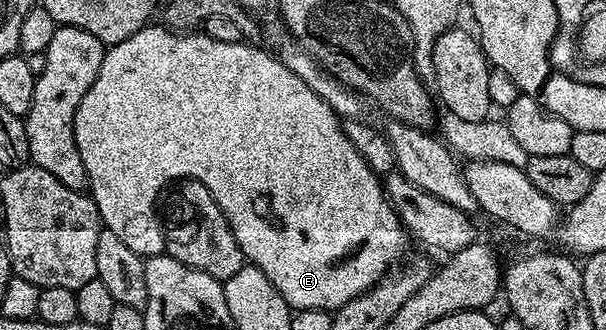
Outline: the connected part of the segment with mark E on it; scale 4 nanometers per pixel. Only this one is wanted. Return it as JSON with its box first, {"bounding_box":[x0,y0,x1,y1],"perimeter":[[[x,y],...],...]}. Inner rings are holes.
{"bounding_box":[74,25,410,313],"perimeter":[[[149,25],[143,27],[134,37],[126,37],[126,41],[111,44],[105,50],[102,69],[98,69],[98,77],[94,77],[94,85],[82,97],[82,101],[76,110],[74,117],[74,133],[78,153],[82,153],[82,165],[86,165],[88,174],[88,191],[100,214],[101,224],[107,230],[118,233],[134,253],[143,256],[146,249],[152,243],[152,231],[148,226],[152,223],[152,210],[157,210],[158,200],[162,192],[169,186],[170,181],[181,179],[197,179],[214,197],[214,201],[222,209],[230,229],[234,233],[234,241],[242,249],[247,262],[251,266],[262,269],[266,277],[270,277],[270,285],[282,293],[282,297],[288,306],[296,311],[309,311],[318,309],[335,313],[345,307],[356,297],[375,287],[384,278],[390,265],[407,249],[410,244],[410,236],[400,224],[396,216],[396,210],[392,208],[388,200],[388,192],[384,190],[381,176],[372,171],[367,161],[354,149],[354,145],[346,137],[341,116],[302,77],[298,77],[286,65],[280,62],[275,54],[267,55],[256,47],[247,47],[244,41],[227,43],[226,41],[214,41],[209,35],[203,33],[181,33],[167,26]]]}

